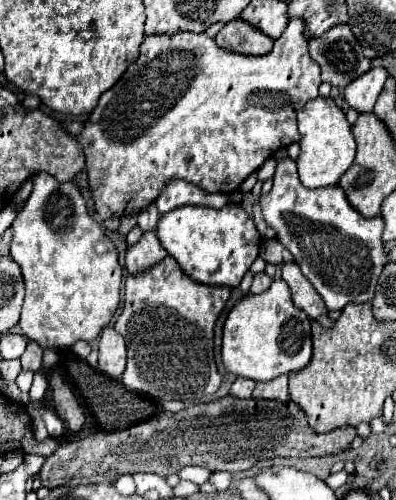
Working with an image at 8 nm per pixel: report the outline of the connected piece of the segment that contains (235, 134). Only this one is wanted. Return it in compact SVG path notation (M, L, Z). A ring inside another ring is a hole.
M291 19L283 35L275 41L273 51L261 57L225 53L207 33L183 31L171 37L147 37L139 59L101 95L99 105L75 137L87 159L87 181L95 211L99 207L97 215L105 221L105 217L139 213L155 203L163 183L171 179L199 185L205 193L231 195L271 153L299 141L297 111L319 95L317 89L321 85L319 65L309 57L303 31L305 23Z

